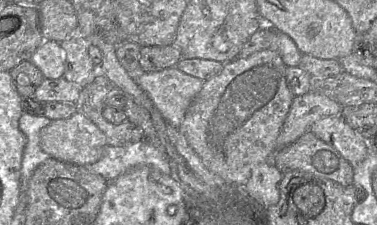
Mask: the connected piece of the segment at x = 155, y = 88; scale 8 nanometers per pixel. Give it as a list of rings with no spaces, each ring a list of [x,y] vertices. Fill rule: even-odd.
[[[177,67],[144,72],[137,83],[150,97],[167,123],[179,128],[187,109],[201,91],[204,81]]]

